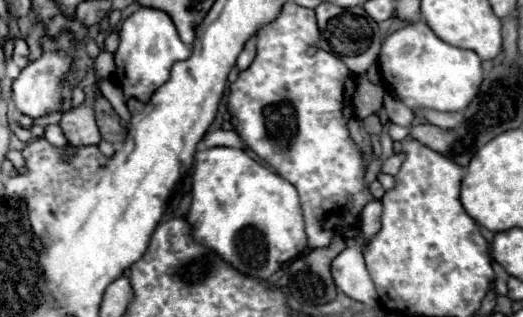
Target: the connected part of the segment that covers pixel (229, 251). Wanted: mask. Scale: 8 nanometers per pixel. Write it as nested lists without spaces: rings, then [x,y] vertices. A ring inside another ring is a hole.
[[[215,146],[195,152],[191,208],[187,212],[187,220],[193,238],[199,244],[205,244],[205,248],[213,248],[227,264],[233,264],[233,268],[257,280],[269,280],[281,264],[293,260],[307,248],[307,236],[297,190],[287,180],[283,180],[281,176],[277,176],[275,172],[271,172],[239,148]]]

